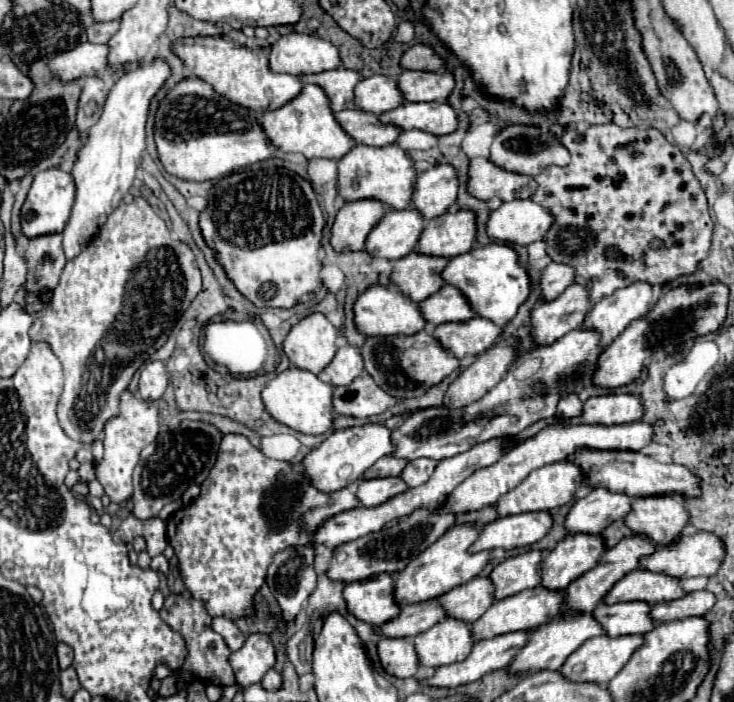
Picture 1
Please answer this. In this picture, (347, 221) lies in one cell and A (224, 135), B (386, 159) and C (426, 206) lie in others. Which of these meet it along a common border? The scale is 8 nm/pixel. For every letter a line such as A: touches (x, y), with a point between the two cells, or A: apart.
A: apart
B: touches (368, 198)
C: apart

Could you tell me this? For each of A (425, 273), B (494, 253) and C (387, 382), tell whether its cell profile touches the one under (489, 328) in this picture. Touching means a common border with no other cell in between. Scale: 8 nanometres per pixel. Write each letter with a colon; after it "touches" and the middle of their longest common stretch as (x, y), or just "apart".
A: apart
B: touches (490, 319)
C: touches (445, 347)

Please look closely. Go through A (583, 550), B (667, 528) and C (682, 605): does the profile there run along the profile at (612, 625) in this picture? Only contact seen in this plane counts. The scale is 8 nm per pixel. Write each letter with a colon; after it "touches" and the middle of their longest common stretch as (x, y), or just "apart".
A: apart
B: apart
C: touches (652, 616)

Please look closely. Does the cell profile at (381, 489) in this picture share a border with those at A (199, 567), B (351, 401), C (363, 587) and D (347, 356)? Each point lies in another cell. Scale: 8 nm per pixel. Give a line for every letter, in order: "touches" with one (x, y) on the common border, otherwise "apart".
A: touches (356, 497)
B: apart
C: apart
D: apart

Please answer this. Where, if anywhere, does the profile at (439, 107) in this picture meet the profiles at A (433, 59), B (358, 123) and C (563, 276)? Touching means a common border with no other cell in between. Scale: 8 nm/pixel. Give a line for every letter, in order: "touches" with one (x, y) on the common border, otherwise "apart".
A: apart
B: touches (390, 123)
C: apart

